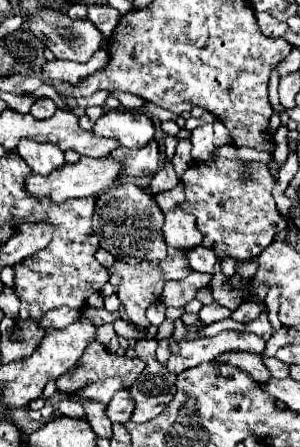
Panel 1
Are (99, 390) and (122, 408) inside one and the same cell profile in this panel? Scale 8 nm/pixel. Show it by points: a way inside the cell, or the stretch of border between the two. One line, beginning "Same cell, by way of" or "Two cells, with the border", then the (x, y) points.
Two cells, with the border (106, 405), (109, 402), (111, 402), (112, 397), (115, 395), (115, 392), (122, 390), (124, 387)

